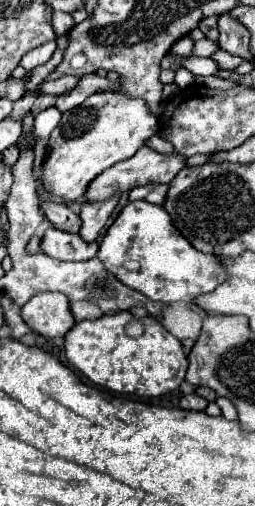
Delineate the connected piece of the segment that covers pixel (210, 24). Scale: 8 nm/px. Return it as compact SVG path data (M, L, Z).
M209 16L207 20L201 20L201 22L199 22L199 28L201 28L201 32L203 32L209 40L215 40L215 42L217 42L219 32L217 32L217 18L215 18L215 16Z

